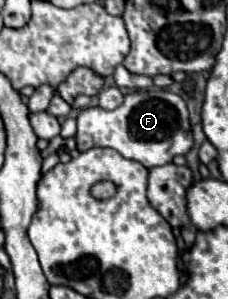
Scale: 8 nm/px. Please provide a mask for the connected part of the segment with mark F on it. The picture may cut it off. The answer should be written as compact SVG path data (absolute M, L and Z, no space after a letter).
M139 90L125 96L123 104L115 110L103 110L103 108L85 108L77 116L77 150L85 152L93 146L107 146L117 150L123 158L141 162L145 168L163 166L173 160L177 154L187 154L193 146L193 132L189 124L189 112L185 106L185 100L179 94L167 92L167 90Z

